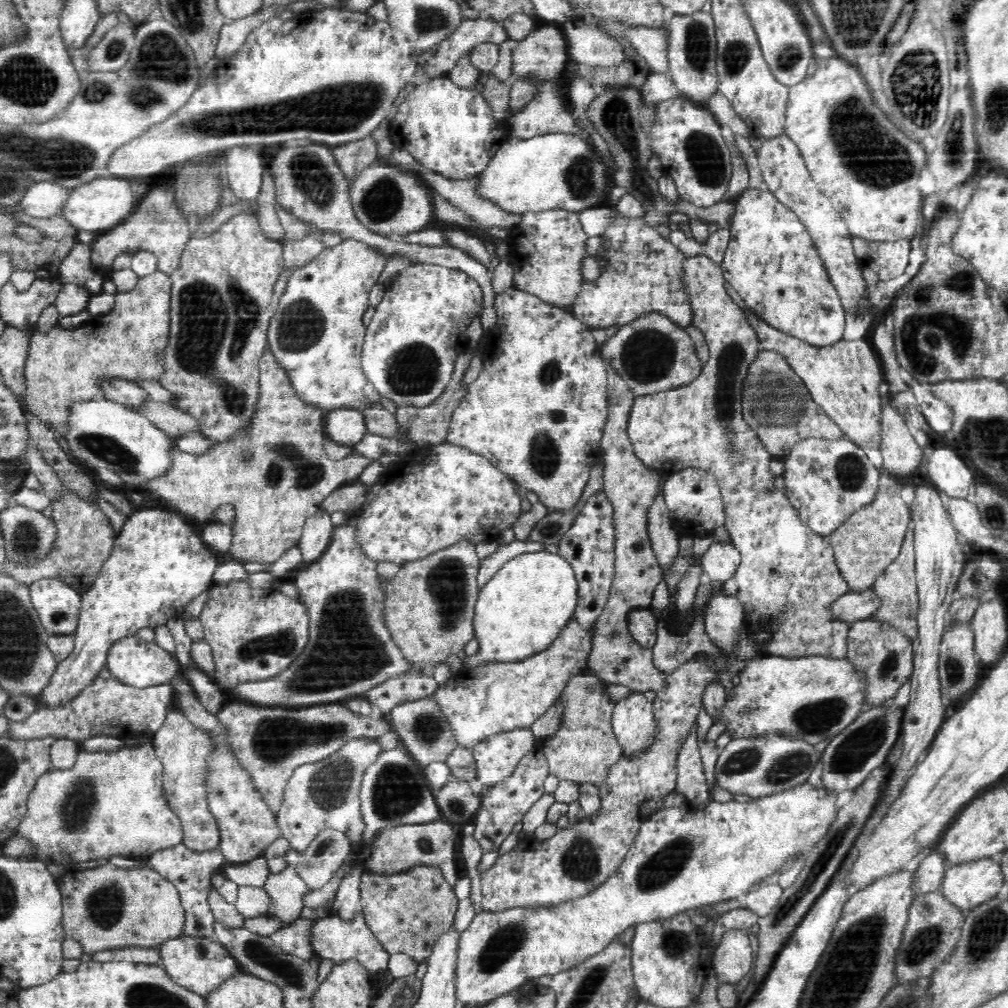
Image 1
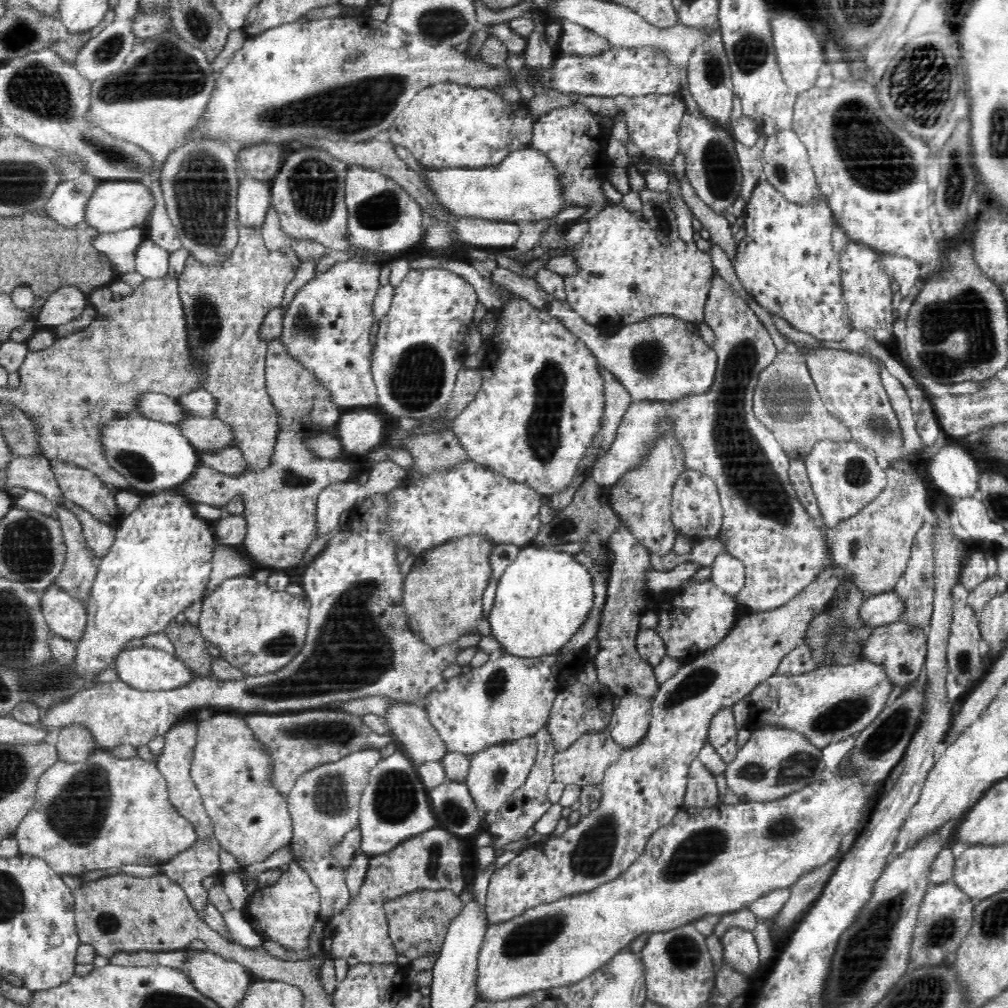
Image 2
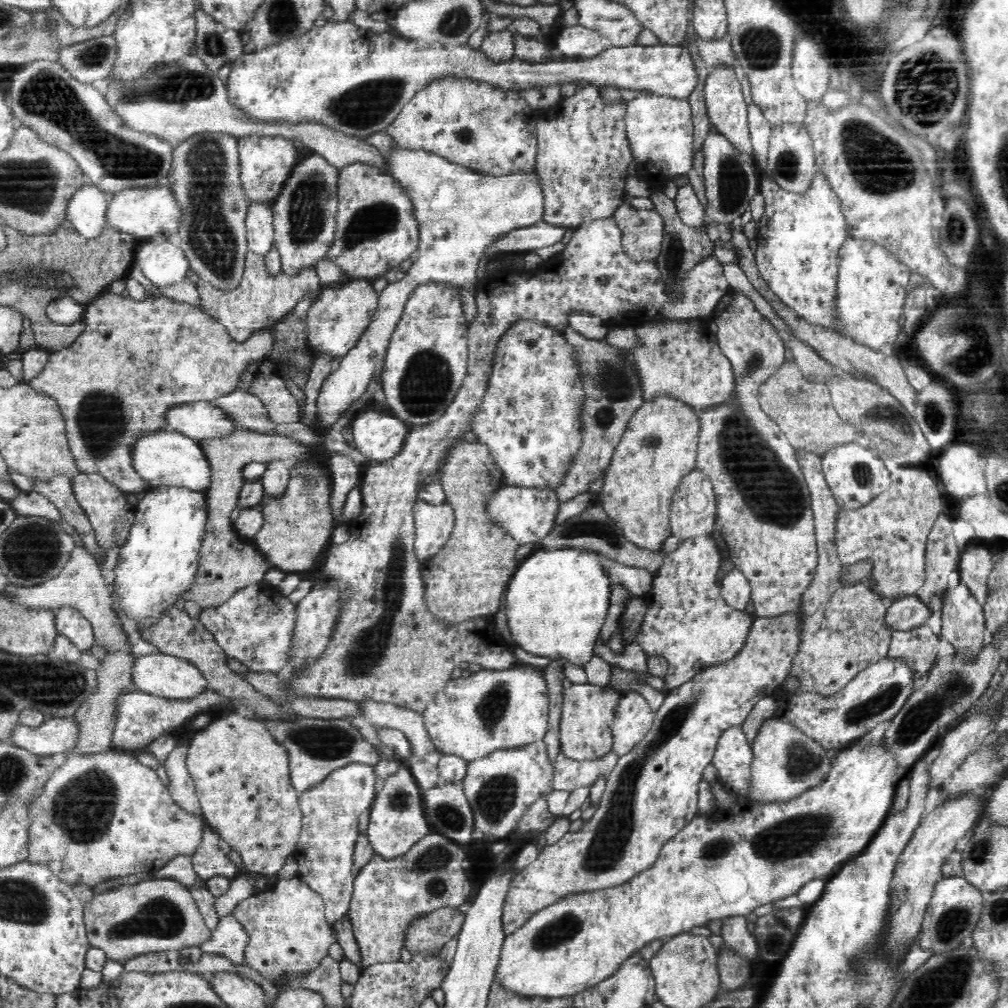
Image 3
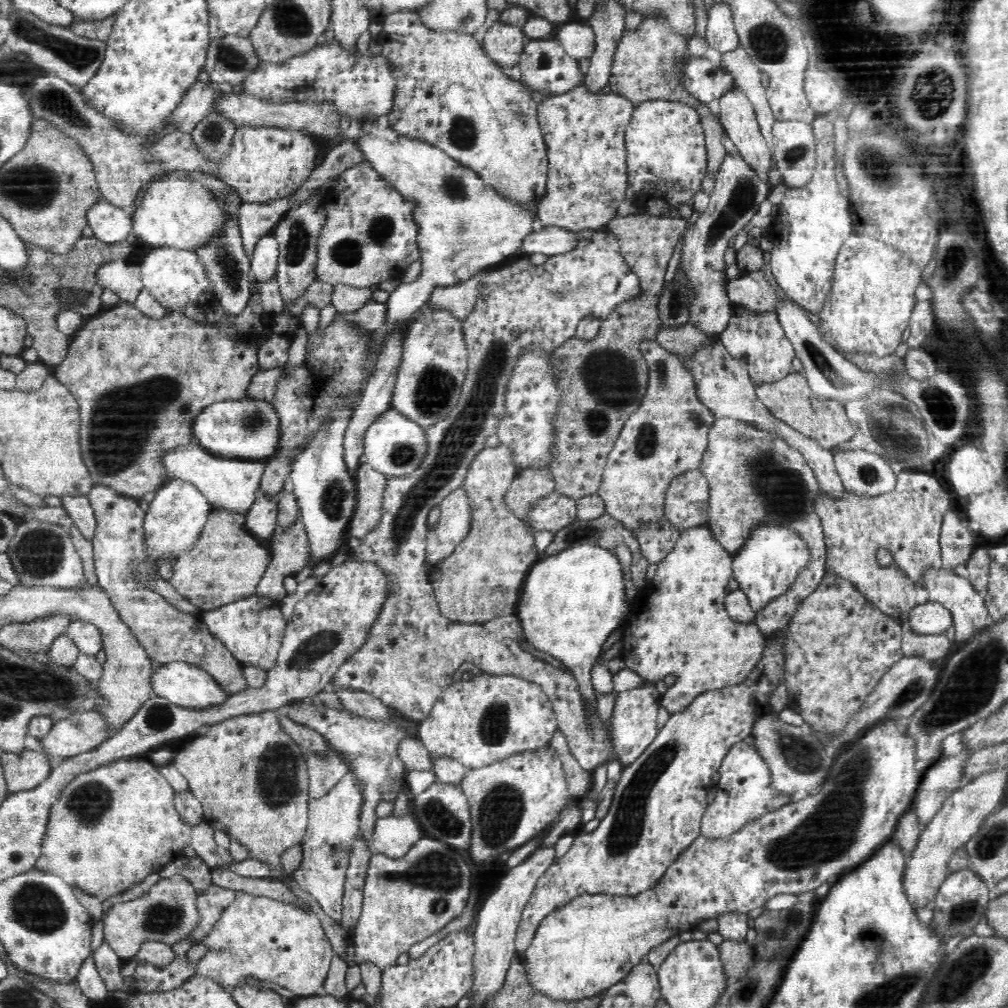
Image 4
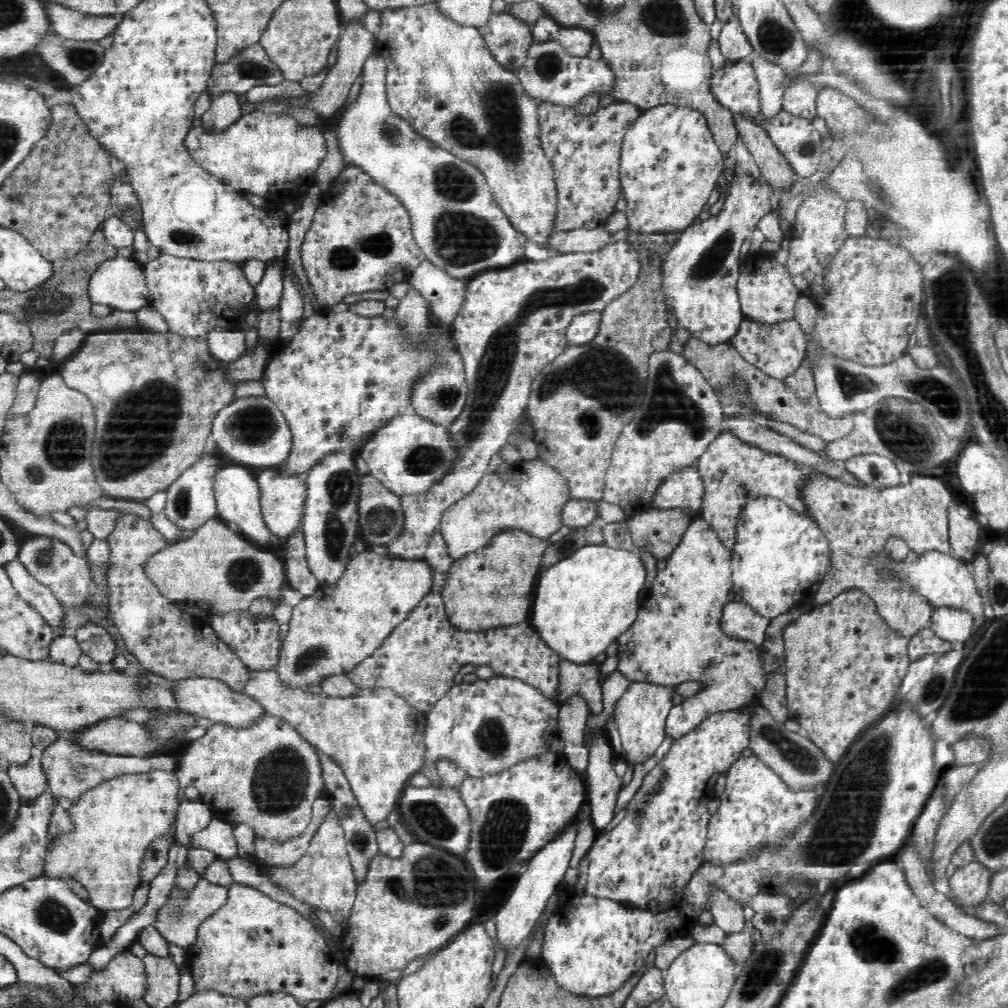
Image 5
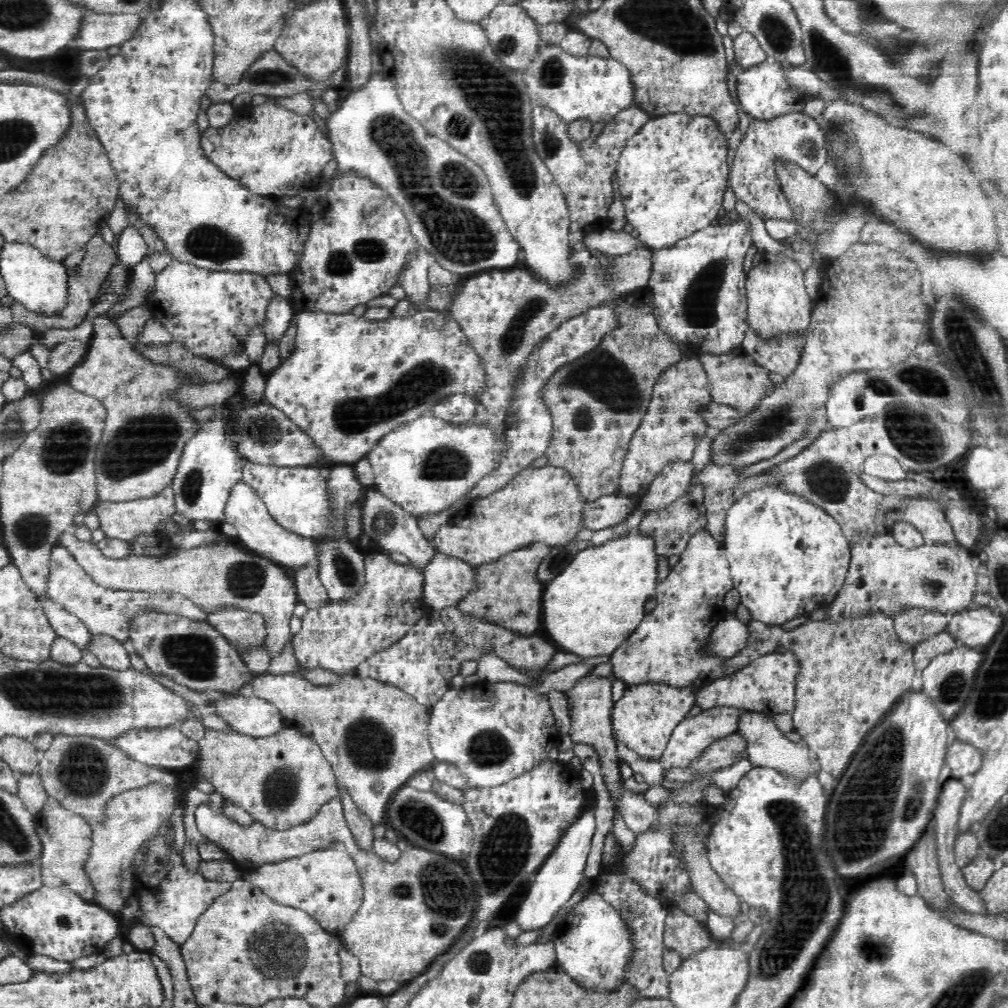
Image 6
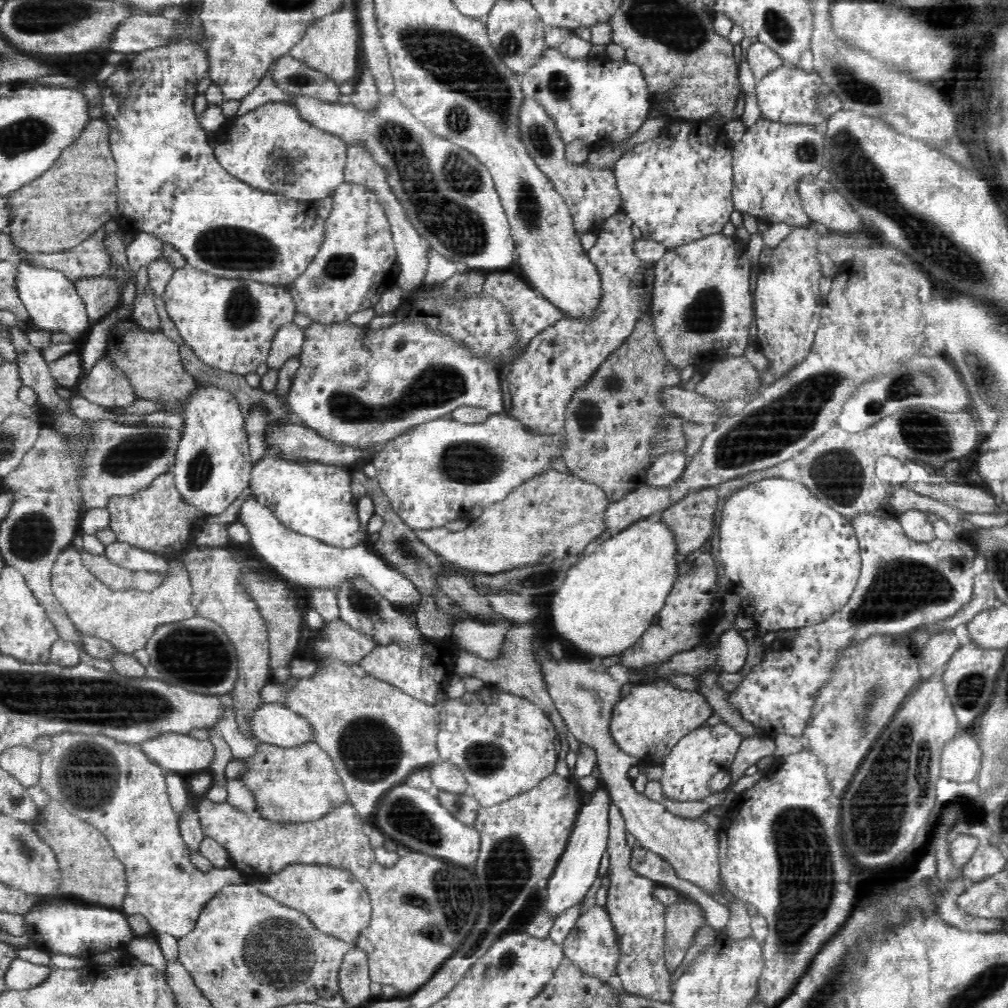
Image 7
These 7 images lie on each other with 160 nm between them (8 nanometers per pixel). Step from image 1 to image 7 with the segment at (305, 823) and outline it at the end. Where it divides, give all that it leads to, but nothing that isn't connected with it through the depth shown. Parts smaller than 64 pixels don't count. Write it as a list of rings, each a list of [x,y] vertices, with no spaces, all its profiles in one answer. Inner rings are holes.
[[[294,865],[277,876],[263,876],[252,881],[260,891],[284,906],[310,919],[318,932],[350,946],[360,946],[365,930],[373,922],[373,902],[362,885],[350,873],[318,866]]]

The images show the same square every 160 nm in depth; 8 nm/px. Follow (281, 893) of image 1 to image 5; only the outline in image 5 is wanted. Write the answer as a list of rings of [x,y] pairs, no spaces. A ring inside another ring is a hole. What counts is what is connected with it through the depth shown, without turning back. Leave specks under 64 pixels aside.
[[[232,883],[226,904],[202,920],[194,942],[184,948],[187,970],[194,981],[194,992],[214,992],[227,997],[245,999],[266,993],[288,993],[304,1006],[314,1000],[327,1001],[341,976],[340,965],[319,929],[298,911],[274,901],[257,887]]]

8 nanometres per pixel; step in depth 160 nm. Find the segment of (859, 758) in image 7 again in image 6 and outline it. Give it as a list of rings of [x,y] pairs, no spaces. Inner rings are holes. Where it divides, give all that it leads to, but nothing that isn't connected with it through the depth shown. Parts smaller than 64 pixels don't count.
[[[881,614],[866,617],[865,620],[844,621],[838,625],[816,621],[785,628],[751,620],[747,623],[747,628],[749,636],[746,647],[736,657],[723,662],[723,670],[718,677],[735,675],[750,666],[757,658],[774,652],[778,646],[783,646],[791,655],[797,655],[801,659],[801,666],[804,666],[804,673],[797,682],[798,710],[793,716],[795,730],[807,744],[819,770],[828,772],[836,780],[842,778],[854,755],[864,744],[868,733],[874,730],[882,718],[886,718],[886,714],[892,713],[905,693],[912,690],[917,668],[913,661],[915,646],[905,644],[896,633],[894,621]]]

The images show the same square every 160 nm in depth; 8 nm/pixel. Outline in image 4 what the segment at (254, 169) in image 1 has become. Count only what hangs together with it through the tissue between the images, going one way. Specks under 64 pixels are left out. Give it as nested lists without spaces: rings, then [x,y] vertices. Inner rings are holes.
[[[274,233],[264,236],[256,245],[251,260],[252,278],[259,285],[277,278],[279,265],[279,243],[274,238]]]

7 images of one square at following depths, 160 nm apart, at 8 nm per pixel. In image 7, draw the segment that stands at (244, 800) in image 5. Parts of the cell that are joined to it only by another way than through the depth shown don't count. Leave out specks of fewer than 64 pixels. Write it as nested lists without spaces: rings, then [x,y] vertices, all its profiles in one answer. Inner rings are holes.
[[[316,743],[300,749],[260,744],[258,754],[244,762],[249,765],[249,771],[239,779],[251,789],[257,801],[256,809],[266,818],[286,822],[313,821],[347,802],[346,789],[332,759]]]

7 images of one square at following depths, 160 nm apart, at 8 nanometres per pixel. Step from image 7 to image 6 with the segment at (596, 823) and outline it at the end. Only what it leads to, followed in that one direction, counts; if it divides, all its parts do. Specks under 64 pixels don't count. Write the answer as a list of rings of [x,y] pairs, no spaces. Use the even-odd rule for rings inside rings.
[[[595,806],[587,807],[579,815],[578,820],[564,833],[557,850],[551,854],[549,860],[545,862],[537,874],[537,880],[533,889],[530,890],[530,894],[527,894],[518,910],[510,914],[510,918],[515,918],[523,930],[546,927],[548,923],[554,920],[560,909],[573,899],[578,886],[584,880],[588,857],[592,852],[592,844],[594,844],[593,840],[597,829],[596,819]]]

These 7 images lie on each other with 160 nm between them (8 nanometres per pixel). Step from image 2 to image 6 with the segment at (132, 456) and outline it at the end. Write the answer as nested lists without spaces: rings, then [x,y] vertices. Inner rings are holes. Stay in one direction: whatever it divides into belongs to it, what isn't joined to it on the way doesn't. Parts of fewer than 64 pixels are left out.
[[[238,484],[229,498],[225,508],[224,519],[233,524],[238,531],[236,540],[239,540],[252,552],[278,565],[280,568],[300,571],[306,568],[322,568],[321,543],[317,539],[296,534],[278,524],[269,513],[265,502],[248,485]]]

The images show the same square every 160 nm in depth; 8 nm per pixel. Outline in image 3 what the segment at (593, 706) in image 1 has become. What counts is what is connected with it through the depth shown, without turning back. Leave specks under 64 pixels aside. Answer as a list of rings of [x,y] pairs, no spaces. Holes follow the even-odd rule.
[[[613,750],[598,758],[581,761],[559,754],[553,762],[554,788],[573,792],[582,786],[591,787],[600,774],[606,776],[616,766],[619,757]]]

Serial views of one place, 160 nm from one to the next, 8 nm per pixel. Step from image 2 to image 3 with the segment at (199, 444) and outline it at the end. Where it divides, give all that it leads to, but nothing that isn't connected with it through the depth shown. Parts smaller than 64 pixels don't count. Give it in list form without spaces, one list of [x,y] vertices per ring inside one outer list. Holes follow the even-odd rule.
[[[246,428],[236,430],[230,438],[224,440],[199,441],[204,449],[211,467],[212,486],[205,492],[208,505],[208,518],[206,534],[203,538],[202,548],[198,552],[196,574],[192,584],[183,599],[194,601],[202,609],[214,608],[230,600],[234,594],[252,585],[263,582],[264,575],[271,569],[268,561],[260,552],[256,552],[254,546],[244,544],[232,528],[230,512],[236,508],[236,502],[240,500],[240,489],[244,479],[242,468],[250,462],[265,462],[273,460],[302,459],[307,455],[306,445],[294,440],[292,437],[278,434],[260,434],[256,431],[248,431]]]

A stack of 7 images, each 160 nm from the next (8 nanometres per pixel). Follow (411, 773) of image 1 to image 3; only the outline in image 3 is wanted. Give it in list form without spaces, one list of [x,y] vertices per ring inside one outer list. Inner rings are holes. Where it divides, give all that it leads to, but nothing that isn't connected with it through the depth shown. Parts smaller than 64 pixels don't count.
[[[400,765],[394,774],[378,783],[377,793],[371,804],[366,835],[376,855],[387,859],[396,858],[406,854],[418,840],[432,830],[424,814],[422,790],[412,778],[410,769]]]

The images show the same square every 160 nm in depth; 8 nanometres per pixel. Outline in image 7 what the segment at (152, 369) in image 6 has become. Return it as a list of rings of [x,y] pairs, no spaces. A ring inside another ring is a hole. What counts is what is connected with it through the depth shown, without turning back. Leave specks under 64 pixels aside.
[[[20,329],[11,332],[17,350],[17,364],[24,382],[39,396],[40,406],[54,418],[56,431],[62,435],[70,457],[74,459],[74,488],[78,489],[78,510],[81,517],[95,508],[107,506],[112,494],[132,494],[172,466],[180,442],[181,431],[170,426],[152,427],[139,424],[121,425],[114,421],[78,418],[72,414],[68,400],[58,395],[60,386],[44,360],[42,350],[34,347]],[[105,354],[102,355],[89,375],[83,376],[79,381],[79,394],[108,410],[126,412],[139,398],[126,381],[119,380],[114,375],[114,366]]]

